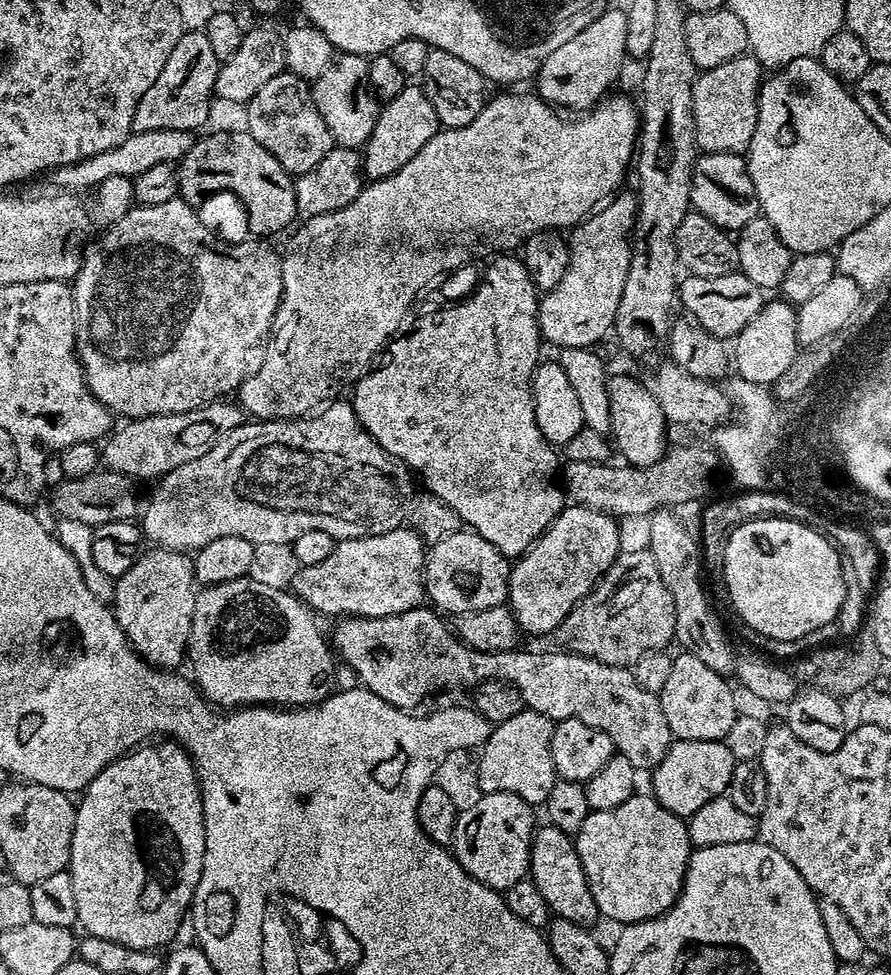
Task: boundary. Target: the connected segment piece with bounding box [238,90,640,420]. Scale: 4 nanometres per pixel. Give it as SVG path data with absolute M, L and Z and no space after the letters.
M508 90L505 96L496 96L485 103L483 110L478 114L478 118L474 118L474 122L470 122L466 126L461 128L446 128L434 134L434 138L430 138L430 142L426 142L426 146L422 146L422 150L418 150L418 154L414 154L414 158L410 158L410 162L406 162L406 166L402 166L394 174L390 174L386 178L381 180L374 180L365 183L364 187L360 189L358 198L354 198L354 202L350 202L350 206L342 206L342 210L334 210L330 214L322 214L321 216L310 216L303 221L304 224L292 237L288 240L288 245L282 248L282 259L280 265L282 266L282 298L280 299L280 305L278 310L274 314L272 319L272 330L270 335L267 337L266 343L263 345L262 353L264 352L264 357L260 360L260 365L255 368L251 374L245 375L243 382L240 383L238 389L238 403L241 408L244 409L245 413L249 417L255 418L256 420L291 420L298 416L307 416L313 410L319 409L321 405L325 402L331 401L333 398L339 397L340 392L344 387L347 389L349 386L355 385L356 381L372 367L374 361L377 359L378 353L387 345L388 341L392 339L393 336L397 335L401 331L400 323L404 320L404 315L408 312L408 307L416 300L416 295L431 282L435 276L440 276L443 272L452 272L455 268L460 268L463 264L468 264L472 260L472 256L484 256L483 258L491 257L493 254L508 254L513 250L519 249L523 245L524 241L534 235L535 232L542 232L548 229L553 230L571 230L576 227L580 221L584 220L597 206L603 205L605 201L616 195L617 192L621 191L622 185L620 184L624 180L624 175L629 175L630 165L634 160L634 153L638 148L638 133L640 131L640 117L638 115L637 105L628 96L615 96L615 94L609 94L604 97L597 104L593 104L591 108L581 111L579 114L572 114L572 116L567 120L564 115L561 114L553 105L549 104L547 100L543 100L538 94L533 94L531 91L520 92L524 90Z

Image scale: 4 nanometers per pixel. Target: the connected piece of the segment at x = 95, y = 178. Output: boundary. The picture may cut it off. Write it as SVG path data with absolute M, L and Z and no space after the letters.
M146 130L145 132L131 132L118 146L110 150L102 150L102 154L94 154L90 158L80 160L76 164L67 164L55 169L54 176L61 189L77 190L76 188L95 189L97 184L106 182L111 176L134 177L142 174L142 170L156 165L158 162L167 164L180 161L190 150L194 139L192 132L186 130Z

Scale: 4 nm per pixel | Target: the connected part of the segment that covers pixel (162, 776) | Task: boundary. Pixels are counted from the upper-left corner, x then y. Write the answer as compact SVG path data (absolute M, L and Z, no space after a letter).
M160 738L155 742L145 742L132 749L124 756L119 756L114 762L110 762L110 766L106 766L101 770L95 778L88 783L88 787L84 789L82 795L79 797L76 804L76 821L74 822L74 838L72 839L72 845L70 846L70 862L68 863L67 871L72 874L72 881L74 882L74 903L78 906L78 914L76 919L79 927L84 927L83 930L87 935L97 936L98 938L110 938L110 942L122 942L122 946L130 946L134 950L146 950L151 952L153 950L160 950L163 944L171 945L172 939L176 936L176 931L180 928L180 923L185 923L186 917L189 915L192 899L196 893L196 887L198 886L198 878L202 878L202 870L204 869L204 851L206 850L206 838L204 837L204 811L202 810L202 798L200 797L200 783L196 777L196 768L192 765L191 758L188 757L187 752L171 738Z

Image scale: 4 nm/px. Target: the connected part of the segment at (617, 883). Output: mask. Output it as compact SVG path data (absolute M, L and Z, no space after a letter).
M637 794L622 802L622 806L614 806L614 810L589 812L586 822L582 822L582 830L576 833L574 839L576 852L580 855L601 917L609 916L610 919L617 920L617 925L620 926L639 920L653 920L680 897L680 888L684 884L684 875L688 869L688 857L694 851L692 840L688 837L687 823L663 808L655 796Z

